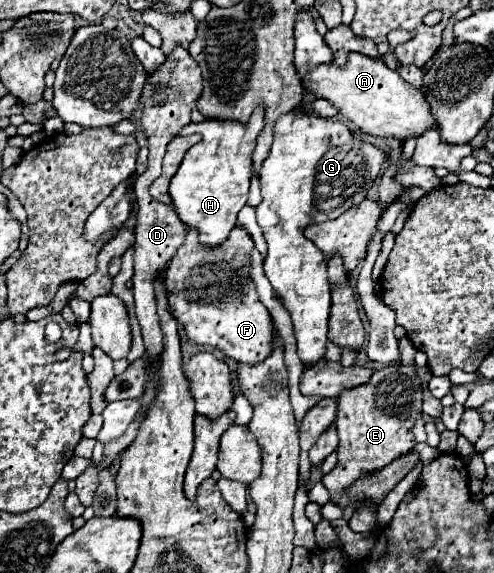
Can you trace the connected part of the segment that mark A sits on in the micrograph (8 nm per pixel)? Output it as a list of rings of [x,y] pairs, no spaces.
[[[350,54],[344,68],[336,64],[324,64],[314,68],[304,78],[304,88],[314,92],[318,98],[332,102],[340,114],[354,122],[362,132],[372,136],[386,136],[406,142],[412,136],[422,136],[424,132],[436,128],[436,120],[430,112],[426,96],[404,82],[396,70],[390,70],[382,60],[374,60],[362,54]]]

